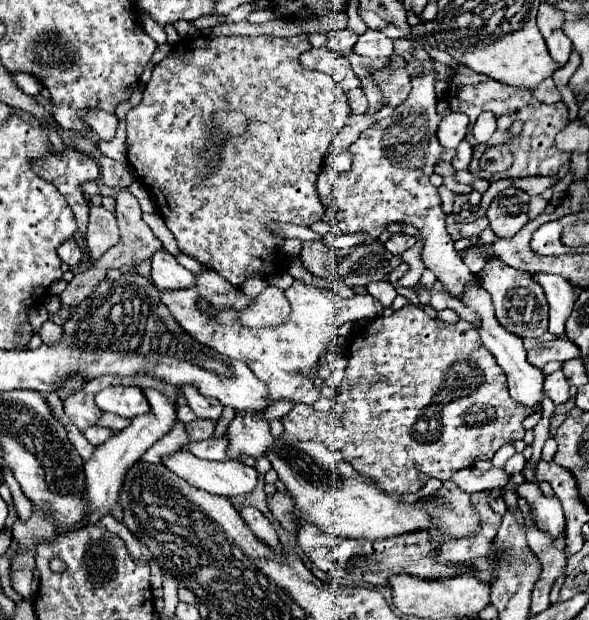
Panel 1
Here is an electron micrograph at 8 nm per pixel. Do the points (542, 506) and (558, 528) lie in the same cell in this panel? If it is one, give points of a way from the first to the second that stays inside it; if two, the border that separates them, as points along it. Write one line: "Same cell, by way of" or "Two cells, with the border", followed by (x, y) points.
Same cell, by way of (553, 517)

